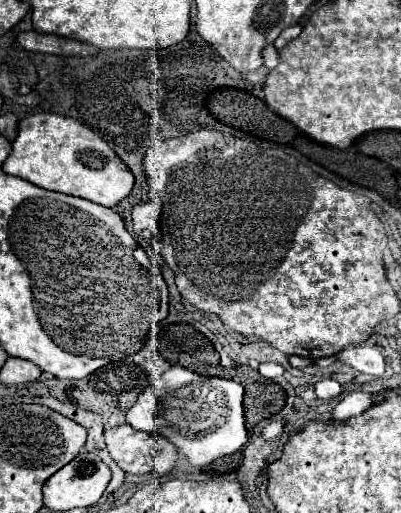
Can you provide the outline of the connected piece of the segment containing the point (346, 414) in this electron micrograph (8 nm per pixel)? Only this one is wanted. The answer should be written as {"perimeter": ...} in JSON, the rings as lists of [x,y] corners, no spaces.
{"perimeter":[[[356,391],[356,393],[350,393],[346,395],[332,411],[332,421],[348,421],[360,413],[364,413],[366,409],[370,409],[374,403],[372,403],[372,395],[370,393],[364,393],[364,391]]]}

